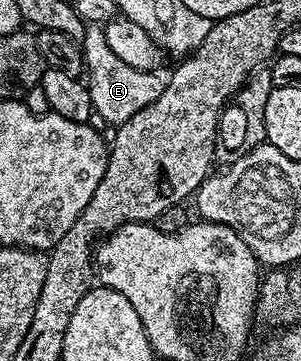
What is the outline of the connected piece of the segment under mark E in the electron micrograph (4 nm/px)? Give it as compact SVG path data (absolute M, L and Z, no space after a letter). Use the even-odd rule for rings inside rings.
M91 26L83 33L81 41L83 63L85 65L85 83L91 95L91 106L96 117L100 116L110 126L120 126L133 118L142 108L161 98L164 81L154 72L133 70L126 62L121 62L105 38L103 28Z

